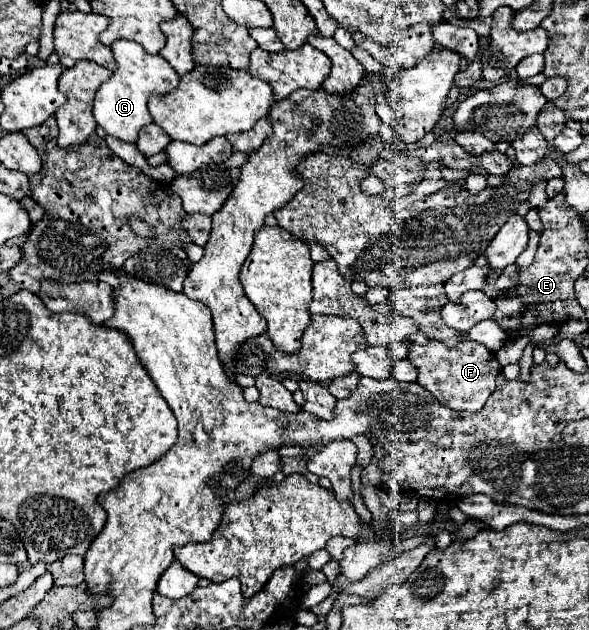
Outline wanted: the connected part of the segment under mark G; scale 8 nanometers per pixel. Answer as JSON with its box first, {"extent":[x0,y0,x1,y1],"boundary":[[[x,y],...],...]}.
{"extent":[93,39,179,143],"boundary":[[[119,39],[111,45],[111,51],[115,55],[117,69],[113,77],[107,79],[95,93],[93,115],[97,123],[107,131],[107,135],[125,143],[135,143],[139,131],[153,123],[153,117],[147,109],[147,99],[151,95],[165,97],[173,93],[179,85],[179,75],[175,69],[171,69],[171,65],[167,65],[167,61],[163,61],[161,55],[147,55],[147,51],[135,41]]]}

